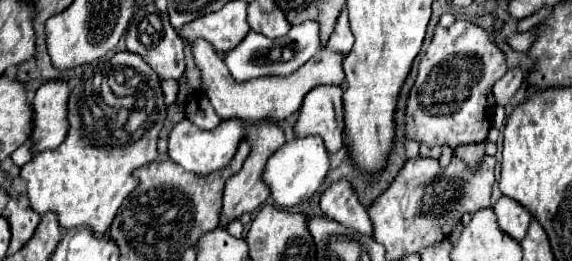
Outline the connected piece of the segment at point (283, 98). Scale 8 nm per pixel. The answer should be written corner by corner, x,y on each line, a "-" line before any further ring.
183,40
185,46
191,50
193,60
197,70
201,72
201,92
209,98
213,108
217,110
217,116
221,120
227,118
241,118
245,122
255,122
255,120
273,120
281,122
293,112
299,110
303,96
319,86
319,84
341,84
343,82
343,54
331,52
331,50
321,50
313,60
303,64
297,72
291,76
265,76
265,78
255,78
247,82
237,82
233,76
229,76
229,70
225,68
225,62
215,54
215,48
207,40

